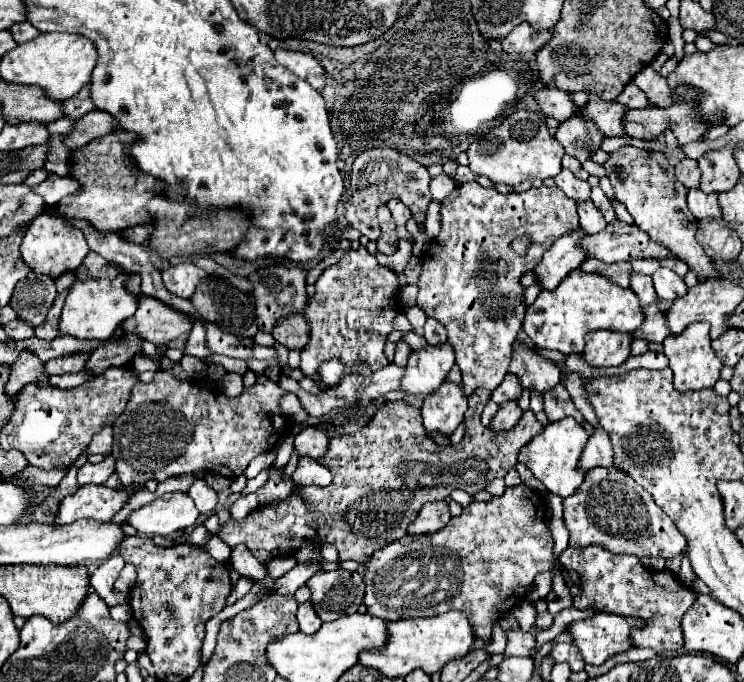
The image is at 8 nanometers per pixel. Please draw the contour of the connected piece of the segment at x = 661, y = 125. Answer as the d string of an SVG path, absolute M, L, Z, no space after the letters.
M694 103L672 105L668 109L626 109L622 123L626 133L636 139L656 139L662 131L672 129L682 145L698 141L708 129L700 123L700 111L694 109Z

